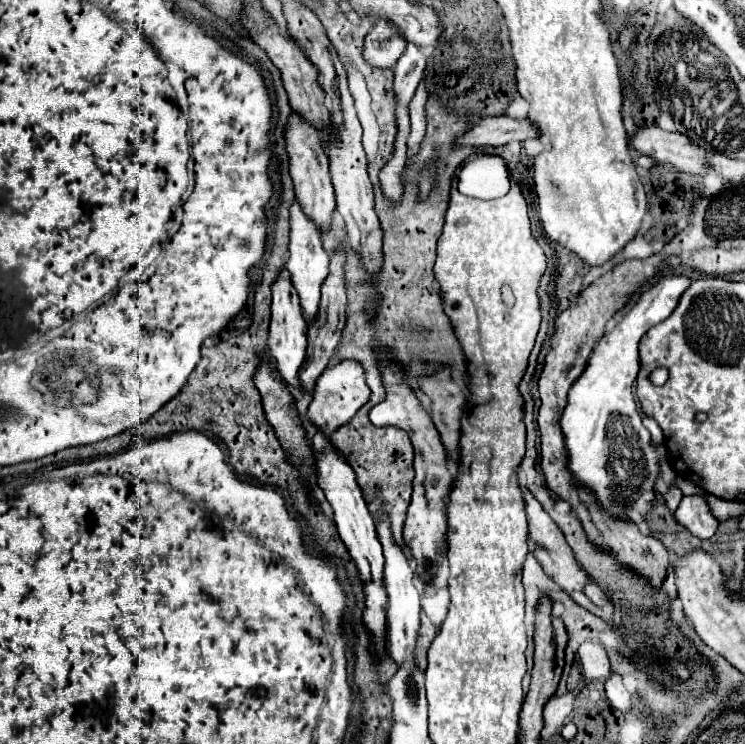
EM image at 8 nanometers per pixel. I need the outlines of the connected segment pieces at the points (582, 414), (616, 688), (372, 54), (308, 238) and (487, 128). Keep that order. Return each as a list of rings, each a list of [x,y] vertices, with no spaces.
[[[680,268],[680,270],[670,270],[670,274],[658,280],[656,286],[652,286],[648,292],[642,292],[642,296],[638,298],[634,308],[626,314],[626,318],[620,324],[616,324],[612,332],[602,336],[602,340],[596,344],[590,356],[590,364],[586,366],[586,372],[570,388],[568,404],[560,420],[566,446],[570,452],[570,472],[574,472],[574,480],[578,480],[578,484],[586,484],[592,492],[596,492],[602,508],[606,508],[606,512],[614,512],[616,516],[622,516],[622,520],[642,522],[646,518],[654,500],[658,462],[662,456],[666,456],[664,444],[662,446],[650,444],[650,432],[642,424],[642,416],[638,414],[638,406],[632,394],[632,384],[638,374],[638,342],[652,326],[666,320],[674,312],[688,284],[690,280],[682,276],[682,268]]]
[[[612,674],[608,680],[606,680],[606,694],[608,694],[608,700],[614,708],[622,710],[624,714],[628,714],[634,706],[634,700],[632,700],[632,694],[626,690],[626,686],[622,684],[622,678],[620,674]]]
[[[382,18],[376,22],[374,30],[366,36],[364,44],[366,60],[370,60],[370,64],[380,68],[392,68],[406,50],[406,44],[408,42],[400,34],[400,30],[392,22]]]
[[[296,202],[290,208],[290,258],[288,258],[286,268],[290,272],[290,280],[292,280],[298,296],[300,296],[300,306],[310,316],[310,324],[312,324],[318,316],[320,286],[328,276],[328,254],[322,248],[320,232],[314,230],[310,220],[306,220],[306,214],[302,212],[300,204],[296,204]]]
[[[494,116],[474,124],[458,142],[472,146],[504,146],[512,140],[524,142],[528,138],[538,138],[538,136],[540,136],[538,126],[528,118]]]

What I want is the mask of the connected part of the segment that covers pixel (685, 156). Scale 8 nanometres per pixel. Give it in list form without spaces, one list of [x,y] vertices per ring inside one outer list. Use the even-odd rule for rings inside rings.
[[[642,126],[630,136],[628,148],[654,158],[658,164],[672,164],[688,174],[708,174],[706,156],[710,154],[680,132],[666,132],[658,126]]]

